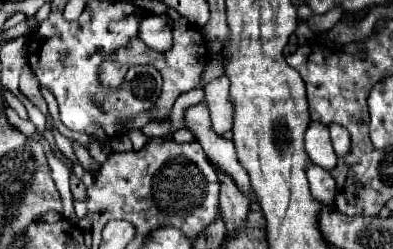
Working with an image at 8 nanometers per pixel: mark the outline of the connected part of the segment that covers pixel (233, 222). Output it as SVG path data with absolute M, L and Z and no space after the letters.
M217 169L217 177L219 177L219 187L221 187L219 193L223 197L221 213L225 217L227 231L235 231L237 227L245 223L245 217L249 213L249 197L243 191L239 191L235 181L225 171Z

